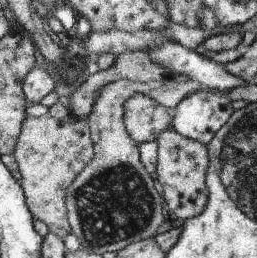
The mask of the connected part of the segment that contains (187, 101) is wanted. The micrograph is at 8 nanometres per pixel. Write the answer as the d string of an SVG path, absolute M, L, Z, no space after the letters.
M198 89L180 99L171 111L171 128L182 137L207 144L233 112L230 99L222 90Z

